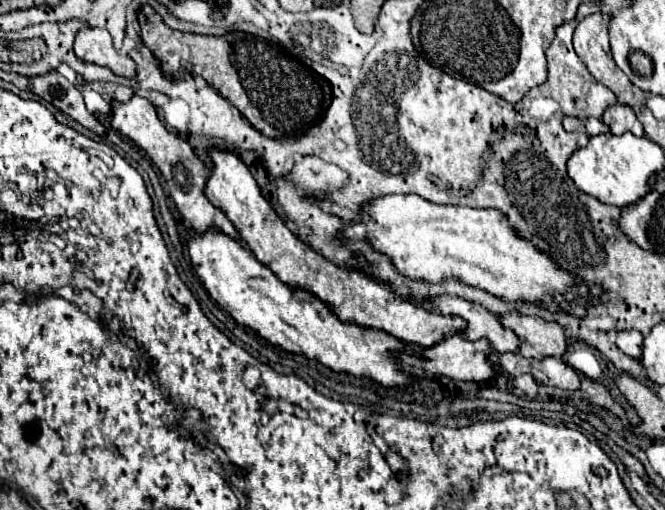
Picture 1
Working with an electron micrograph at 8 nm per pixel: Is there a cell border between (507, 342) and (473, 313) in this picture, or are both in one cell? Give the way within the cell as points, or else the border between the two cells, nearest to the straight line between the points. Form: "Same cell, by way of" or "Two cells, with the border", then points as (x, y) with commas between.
Same cell, by way of (506, 343)

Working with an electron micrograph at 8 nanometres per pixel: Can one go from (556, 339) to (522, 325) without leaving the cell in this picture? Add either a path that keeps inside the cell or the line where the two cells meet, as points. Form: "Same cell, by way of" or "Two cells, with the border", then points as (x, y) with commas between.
Same cell, by way of (540, 330)

